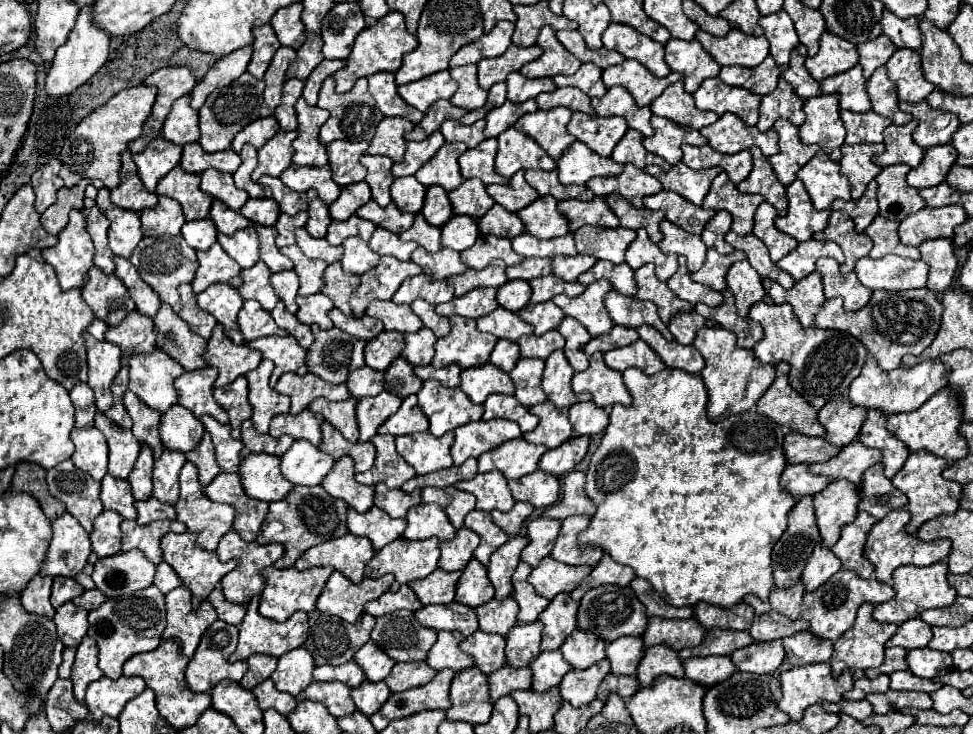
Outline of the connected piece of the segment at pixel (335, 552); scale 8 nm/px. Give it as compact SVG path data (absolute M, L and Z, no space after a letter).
M345 534L333 542L309 548L297 562L297 570L309 570L315 566L333 566L337 572L347 576L351 582L363 580L363 570L375 556L371 540L365 536Z

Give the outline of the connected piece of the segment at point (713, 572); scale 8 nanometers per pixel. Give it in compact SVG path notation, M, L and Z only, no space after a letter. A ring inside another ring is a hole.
M629 368L623 372L623 382L633 396L633 404L629 408L625 408L623 404L613 406L605 436L589 462L585 492L595 502L597 512L593 514L589 528L585 528L577 536L577 544L581 548L593 548L593 546L601 548L609 552L617 564L631 566L635 574L645 578L659 592L659 596L671 606L695 606L695 602L707 602L717 608L729 608L741 602L745 594L755 594L759 600L765 602L765 598L769 596L773 588L771 550L775 542L781 538L781 534L785 532L787 512L795 504L795 500L779 488L779 476L783 468L787 466L785 456L783 456L783 446L781 446L785 438L785 430L779 424L773 424L767 416L761 416L757 412L743 412L739 416L731 416L723 424L711 422L707 418L707 390L705 390L703 380L695 374L665 368L653 376L647 376L639 368Z

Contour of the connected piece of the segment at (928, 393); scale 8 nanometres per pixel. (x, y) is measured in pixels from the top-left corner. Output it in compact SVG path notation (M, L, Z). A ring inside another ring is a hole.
M867 356L867 362L857 380L849 386L849 400L853 406L863 406L867 410L881 410L883 414L899 414L899 412L913 412L921 404L925 404L933 394L945 388L945 366L941 362L921 362L919 366L907 368L899 366L899 370L885 372L877 366L873 356Z

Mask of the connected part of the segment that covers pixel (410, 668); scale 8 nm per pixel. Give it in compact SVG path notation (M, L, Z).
M405 662L395 664L391 674L385 678L385 684L391 692L405 692L417 686L427 684L437 672L427 666L427 662Z

